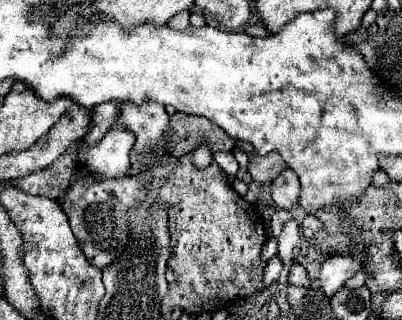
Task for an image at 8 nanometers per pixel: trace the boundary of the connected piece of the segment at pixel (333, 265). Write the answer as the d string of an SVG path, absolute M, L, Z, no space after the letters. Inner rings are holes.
M331 256L321 264L319 270L319 294L331 298L357 270L361 270L363 260L351 256Z

